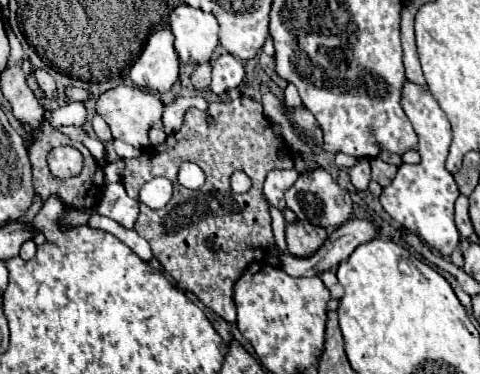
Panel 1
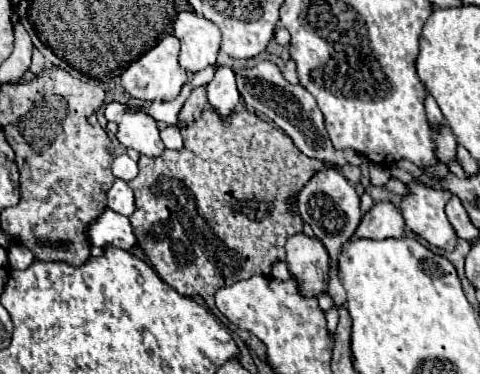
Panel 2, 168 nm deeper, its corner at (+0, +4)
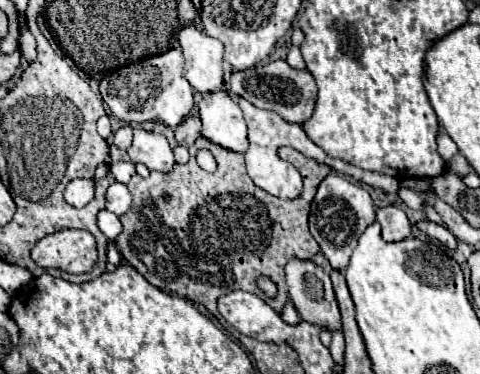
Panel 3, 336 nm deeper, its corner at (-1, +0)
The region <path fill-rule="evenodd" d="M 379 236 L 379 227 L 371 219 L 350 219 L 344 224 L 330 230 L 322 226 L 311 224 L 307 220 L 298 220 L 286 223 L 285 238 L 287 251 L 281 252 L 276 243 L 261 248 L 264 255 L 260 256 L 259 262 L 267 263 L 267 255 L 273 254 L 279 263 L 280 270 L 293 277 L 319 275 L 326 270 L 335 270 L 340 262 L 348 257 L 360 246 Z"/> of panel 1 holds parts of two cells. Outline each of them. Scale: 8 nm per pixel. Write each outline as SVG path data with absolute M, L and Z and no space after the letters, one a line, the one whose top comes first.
M307 220L286 223L285 238L287 252L293 255L308 255L322 246L329 230L322 226L311 224Z
M350 219L344 224L335 228L330 228L329 234L323 242L322 246L317 247L317 250L308 255L293 255L290 252L281 252L276 243L269 243L269 246L261 248L264 255L260 256L259 262L267 263L267 255L273 254L279 263L280 270L283 270L285 274L289 274L293 277L312 275L319 275L326 270L335 270L339 266L340 262L347 260L348 257L360 246L369 242L369 240L375 239L379 236L379 227L377 227L371 219Z

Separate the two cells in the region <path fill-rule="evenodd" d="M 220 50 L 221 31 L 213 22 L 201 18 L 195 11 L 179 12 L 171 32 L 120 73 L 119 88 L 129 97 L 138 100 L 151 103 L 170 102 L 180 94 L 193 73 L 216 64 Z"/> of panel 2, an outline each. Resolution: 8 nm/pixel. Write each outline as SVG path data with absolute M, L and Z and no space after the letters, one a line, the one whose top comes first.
M183 11L175 17L171 32L180 41L179 63L187 73L192 75L216 64L218 52L221 50L221 31L213 22L201 18L195 11Z
M172 32L163 36L156 46L145 52L140 58L130 64L119 76L119 88L131 98L146 102L170 102L174 100L182 88L190 80L191 74L179 63L181 44Z

